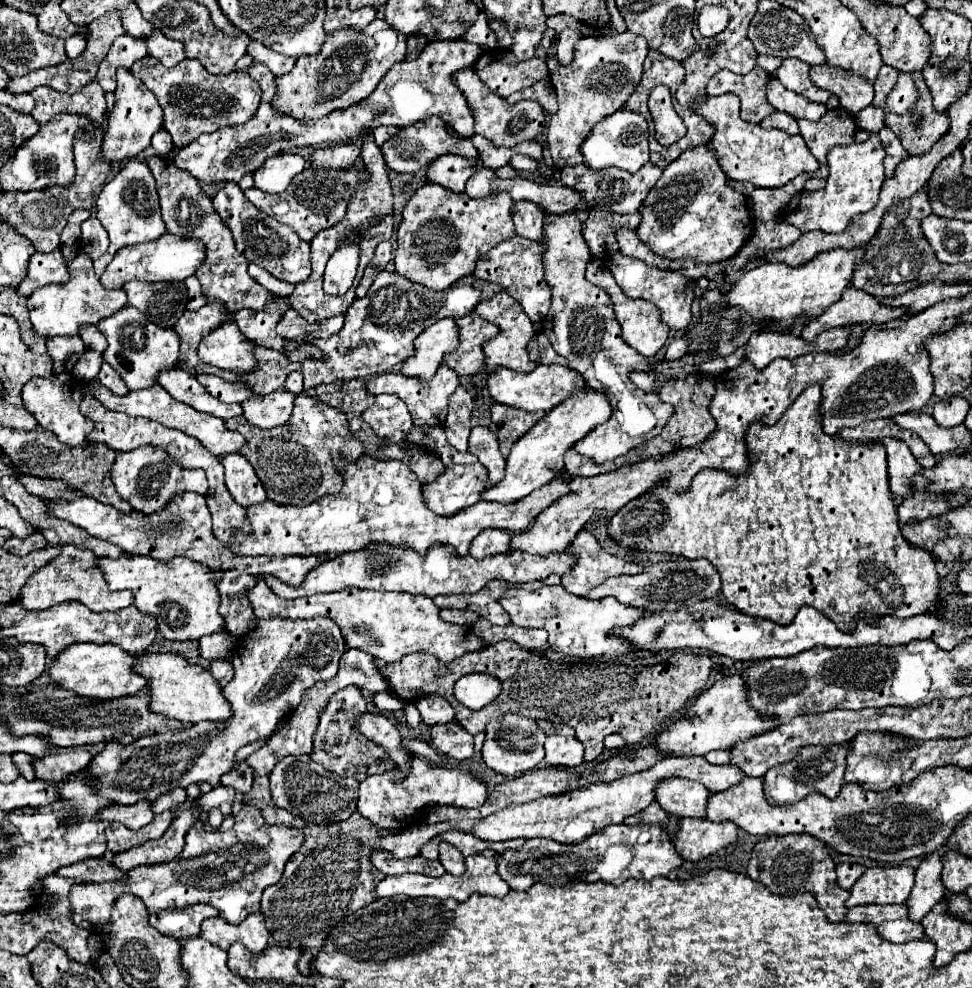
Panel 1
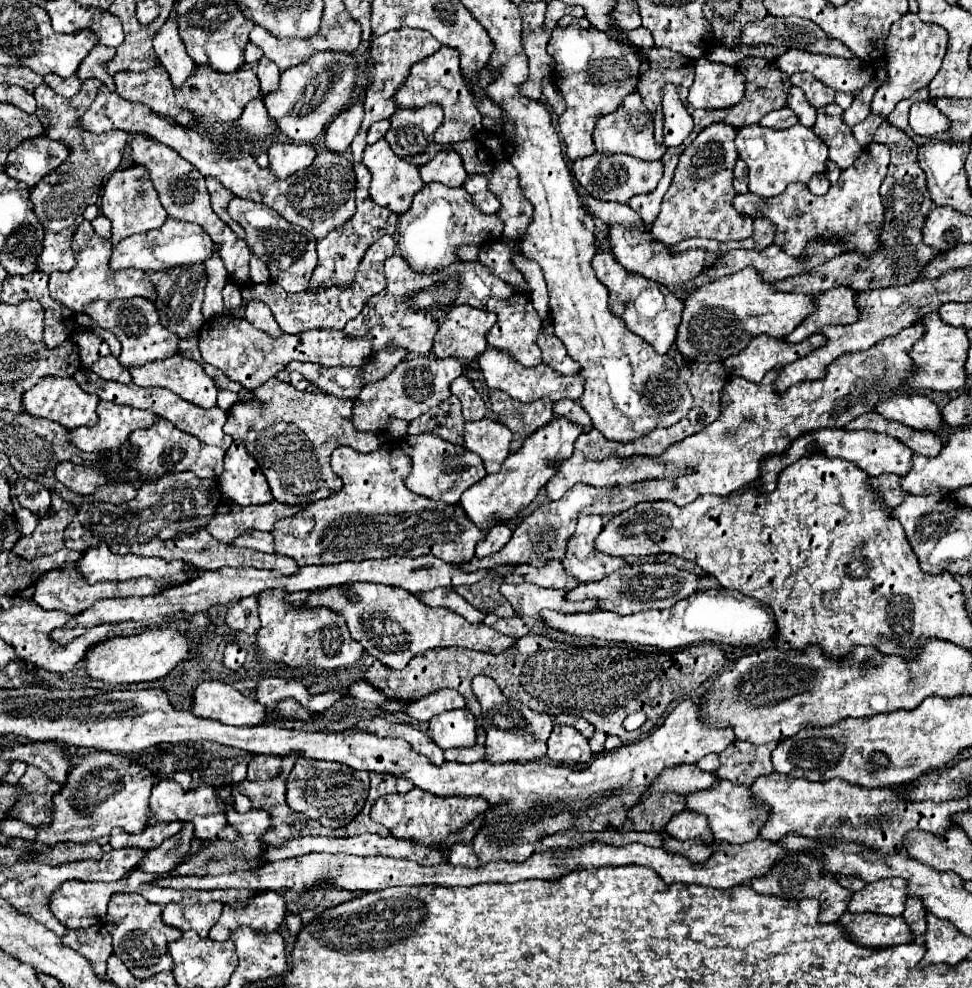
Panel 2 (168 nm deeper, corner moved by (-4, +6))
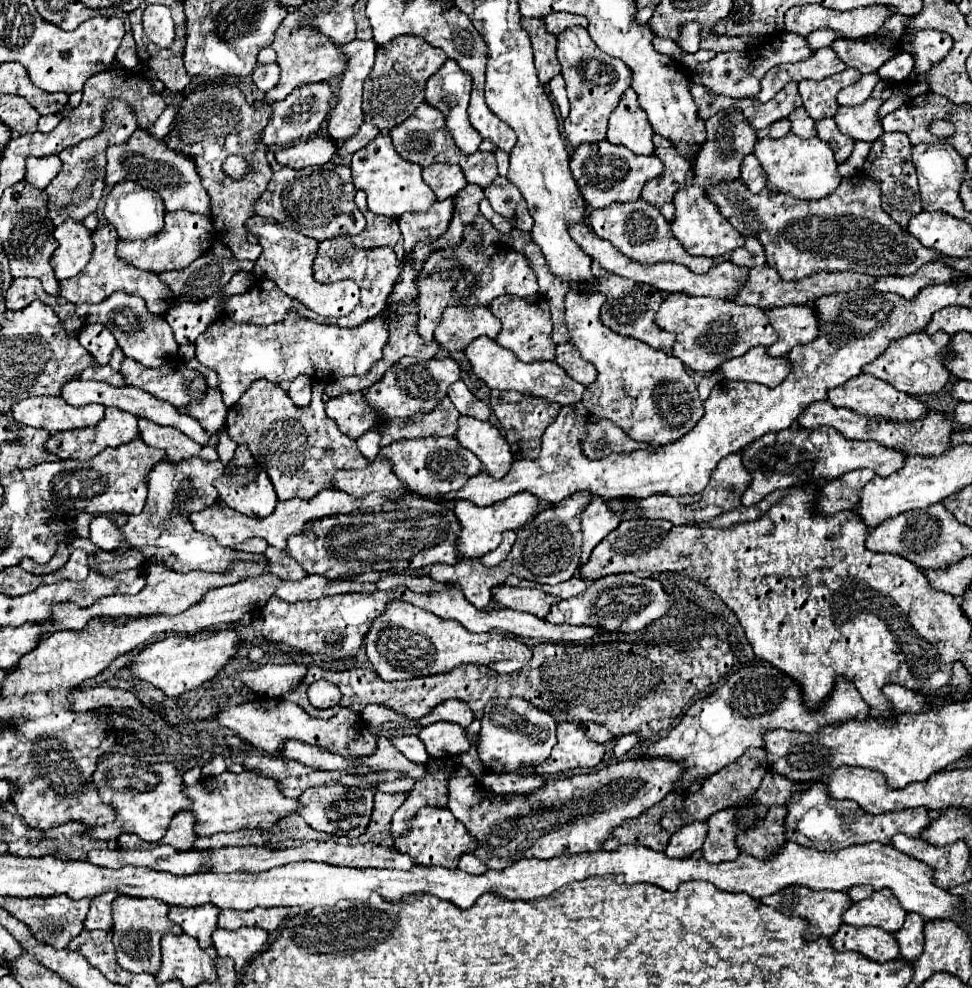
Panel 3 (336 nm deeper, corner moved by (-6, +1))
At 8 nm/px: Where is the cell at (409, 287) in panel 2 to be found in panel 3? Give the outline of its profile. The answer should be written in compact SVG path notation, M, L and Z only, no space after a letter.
M467 226L465 228L465 242L459 248L435 250L425 260L425 266L421 266L421 270L419 270L417 278L415 278L417 298L413 300L413 304L417 306L417 332L419 332L423 342L431 342L433 340L433 330L435 330L437 322L441 320L441 314L449 306L489 306L491 300L501 296L501 294L507 294L507 296L533 296L533 294L539 292L537 278L535 278L533 270L529 268L529 264L527 264L523 254L515 252L507 244L497 244L497 246L489 246L489 248L481 248L479 246L477 250L473 250L479 242L481 242L479 232L473 226Z

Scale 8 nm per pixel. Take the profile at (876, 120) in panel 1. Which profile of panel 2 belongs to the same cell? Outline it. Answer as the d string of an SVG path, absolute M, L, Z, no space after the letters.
M907 13L903 19L893 23L891 33L885 43L885 57L889 63L887 65L887 81L883 83L883 87L877 89L877 93L873 97L871 111L887 117L899 101L911 97L915 91L919 91L923 87L929 87L929 83L933 81L933 77L937 75L937 71L941 67L937 57L941 57L941 61L945 57L947 41L949 41L949 35L943 27L933 25L933 23L923 23L913 13Z

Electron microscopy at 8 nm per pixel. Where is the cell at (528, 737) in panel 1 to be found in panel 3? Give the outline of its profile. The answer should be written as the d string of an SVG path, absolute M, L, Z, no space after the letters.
M521 698L489 700L485 706L485 714L481 718L481 740L477 746L481 762L485 762L485 770L495 774L531 776L537 764L549 758L549 752L555 746L555 728L557 728L555 720L527 700Z

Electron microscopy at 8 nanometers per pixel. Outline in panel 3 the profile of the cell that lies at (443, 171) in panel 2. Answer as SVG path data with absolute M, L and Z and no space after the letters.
M449 164L425 166L423 168L423 180L435 192L437 200L445 200L449 196L455 196L467 184L461 166L449 166Z

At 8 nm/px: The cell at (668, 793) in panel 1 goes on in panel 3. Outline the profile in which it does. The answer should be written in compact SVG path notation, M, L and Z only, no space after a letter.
M771 806L769 814L765 814L761 822L755 822L753 826L741 828L737 832L737 848L757 858L765 858L771 852L775 852L785 842L783 836L785 814L787 814L785 806Z

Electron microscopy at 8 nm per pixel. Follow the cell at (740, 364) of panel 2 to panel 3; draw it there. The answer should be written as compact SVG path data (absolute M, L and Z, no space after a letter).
M753 346L747 354L723 362L719 370L725 380L757 382L773 388L787 378L791 366L787 358L769 356L765 346Z

